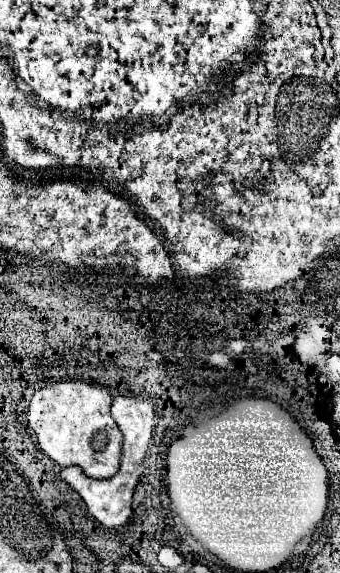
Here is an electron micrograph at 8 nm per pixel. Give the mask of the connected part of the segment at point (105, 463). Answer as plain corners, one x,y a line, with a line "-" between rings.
57,381
47,389
39,389
39,393
31,397
31,407
41,407
39,417
47,417
47,421
37,421
37,425
41,425
37,427
41,449
55,463
61,463
61,467
77,465
93,479
113,477
119,469
123,435
109,413
111,401
113,395
107,387
85,381

